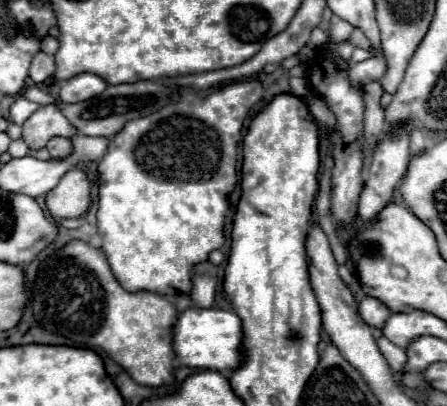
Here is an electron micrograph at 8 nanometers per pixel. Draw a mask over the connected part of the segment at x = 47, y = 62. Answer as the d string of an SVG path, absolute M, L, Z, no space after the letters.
M38 51L32 57L32 65L30 65L30 79L34 83L44 83L48 77L54 75L54 57L48 53Z

